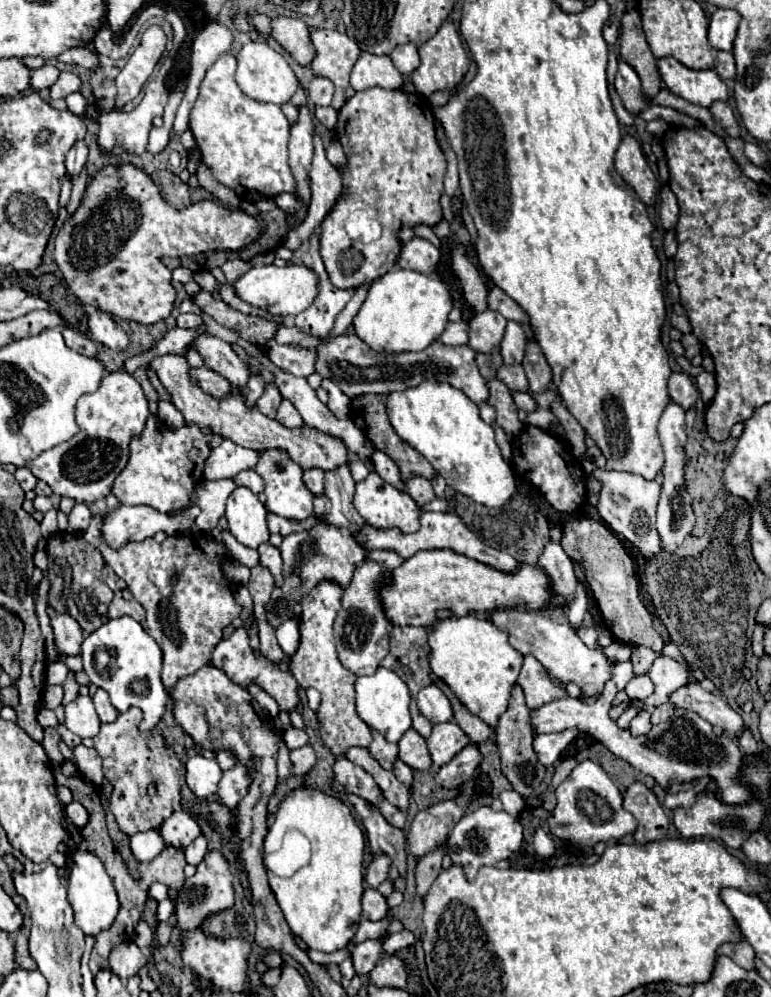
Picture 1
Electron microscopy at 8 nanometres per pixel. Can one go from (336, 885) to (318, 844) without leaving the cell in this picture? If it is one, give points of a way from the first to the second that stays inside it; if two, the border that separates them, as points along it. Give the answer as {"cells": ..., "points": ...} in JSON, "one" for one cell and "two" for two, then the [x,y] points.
{"cells":"one","points":[[322,864]]}

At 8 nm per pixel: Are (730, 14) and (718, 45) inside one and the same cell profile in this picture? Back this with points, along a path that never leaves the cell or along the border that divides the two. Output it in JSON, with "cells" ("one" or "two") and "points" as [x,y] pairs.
{"cells":"one","points":[[722,43]]}

